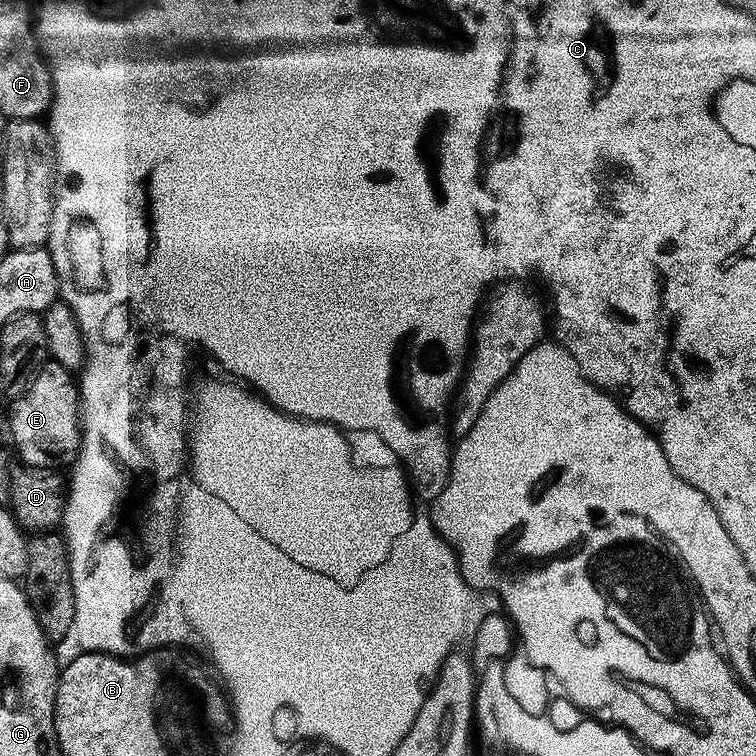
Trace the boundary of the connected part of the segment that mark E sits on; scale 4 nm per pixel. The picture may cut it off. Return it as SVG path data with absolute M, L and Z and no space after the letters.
M55 362L45 363L27 391L19 393L7 413L12 444L20 455L19 463L26 469L51 469L55 460L77 459L82 448L81 385L71 371Z

